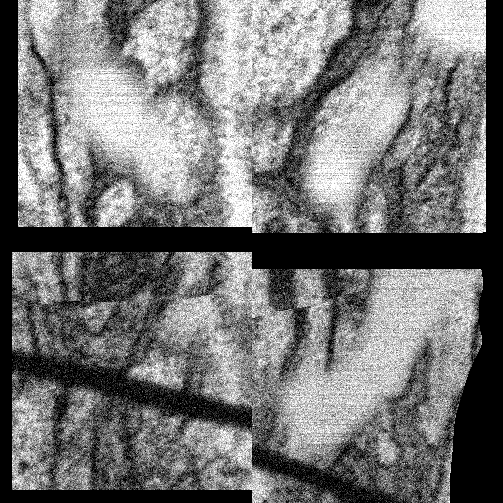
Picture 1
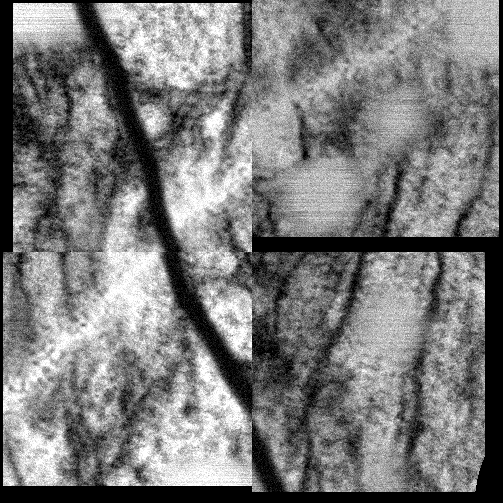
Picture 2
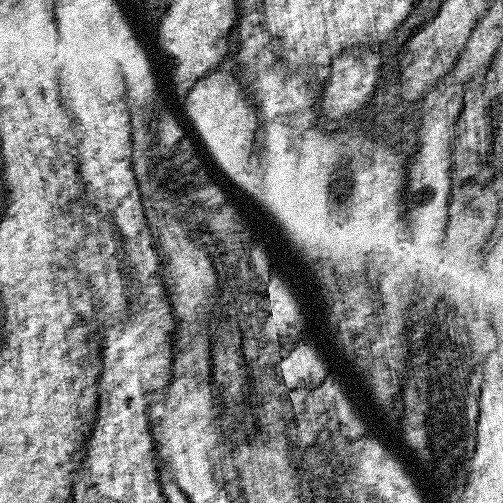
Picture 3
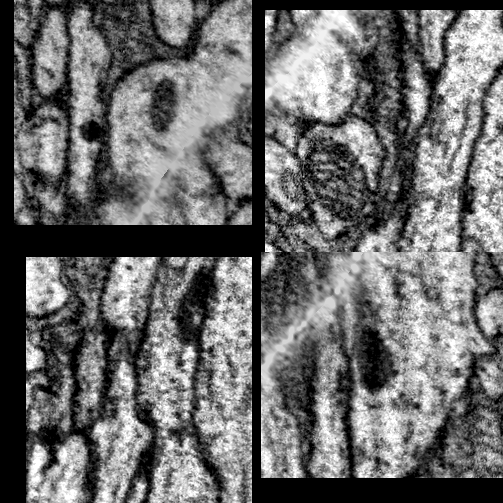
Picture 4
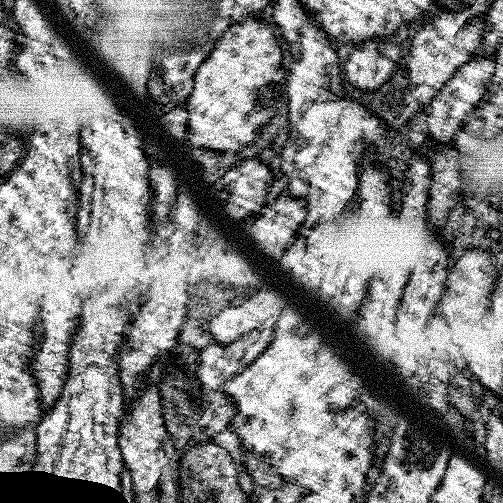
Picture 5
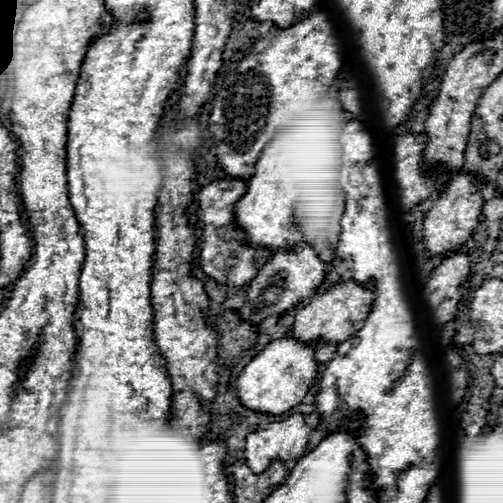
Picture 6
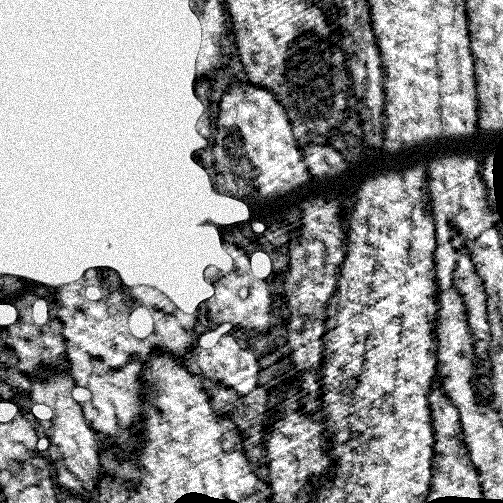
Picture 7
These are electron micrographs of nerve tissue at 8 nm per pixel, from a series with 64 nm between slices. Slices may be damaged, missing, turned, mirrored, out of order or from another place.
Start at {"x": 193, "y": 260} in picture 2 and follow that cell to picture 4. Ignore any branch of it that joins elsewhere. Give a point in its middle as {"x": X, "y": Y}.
{"x": 242, "y": 171}

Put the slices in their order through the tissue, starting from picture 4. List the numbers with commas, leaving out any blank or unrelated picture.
4, 3, 1, 5, 2, 6, 7

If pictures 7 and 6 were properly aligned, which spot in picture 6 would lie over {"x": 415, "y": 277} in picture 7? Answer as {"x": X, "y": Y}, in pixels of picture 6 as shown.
{"x": 86, "y": 352}

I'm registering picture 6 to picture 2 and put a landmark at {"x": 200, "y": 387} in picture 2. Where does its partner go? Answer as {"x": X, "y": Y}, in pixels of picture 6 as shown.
{"x": 339, "y": 471}

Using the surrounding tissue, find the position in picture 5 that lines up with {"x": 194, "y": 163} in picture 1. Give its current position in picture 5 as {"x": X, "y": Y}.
{"x": 261, "y": 88}

